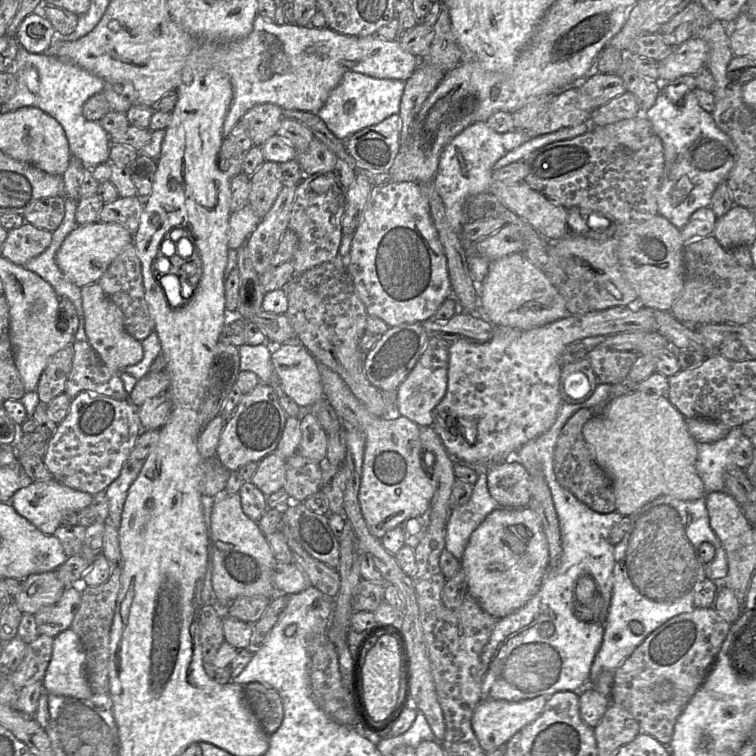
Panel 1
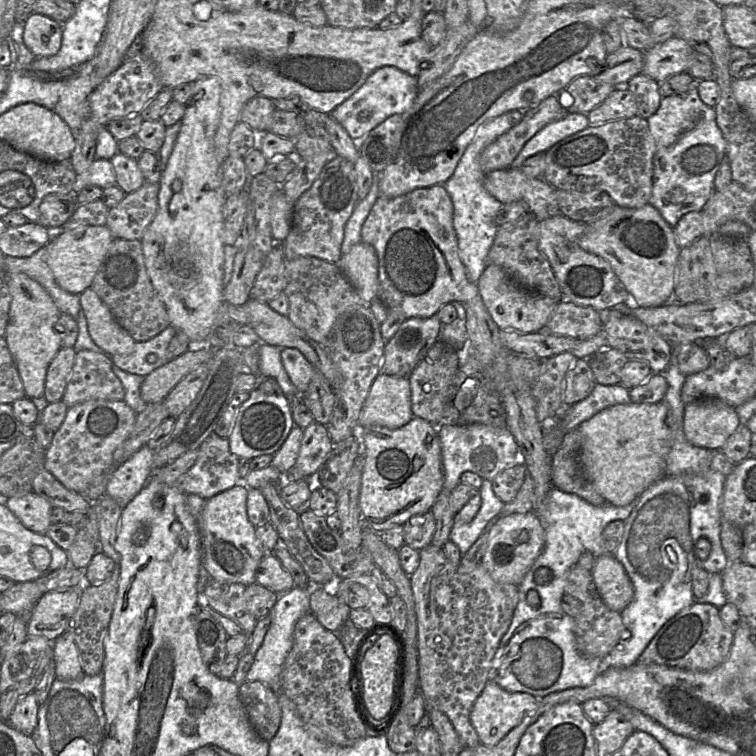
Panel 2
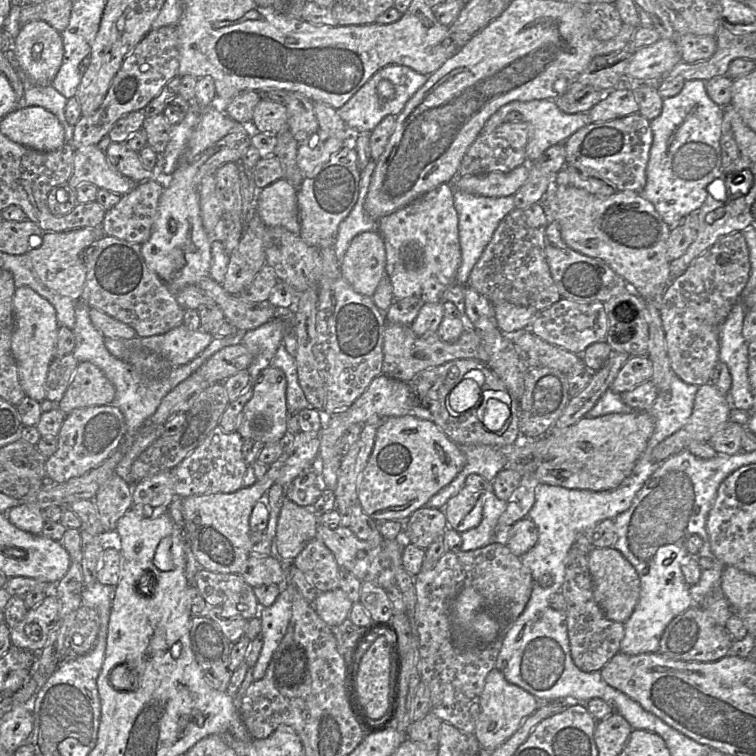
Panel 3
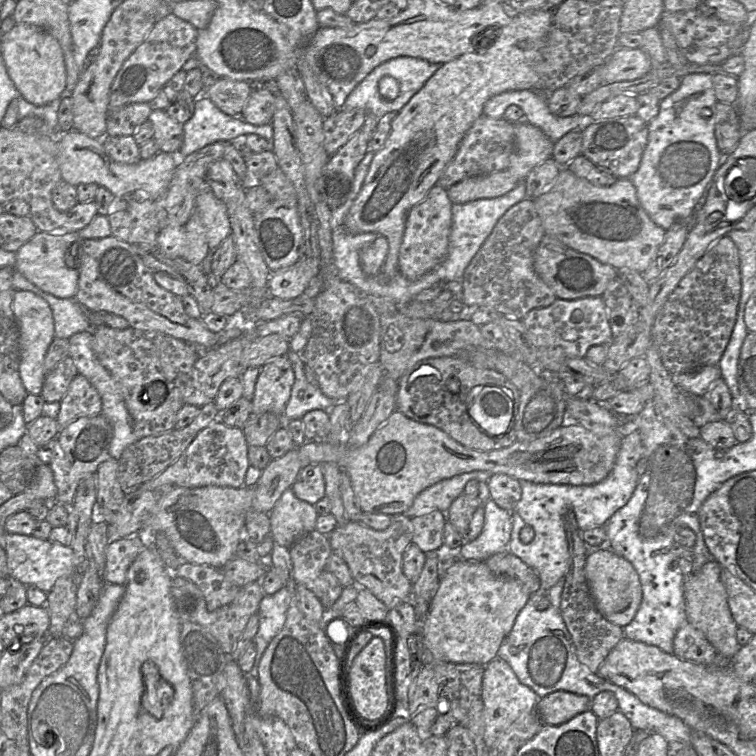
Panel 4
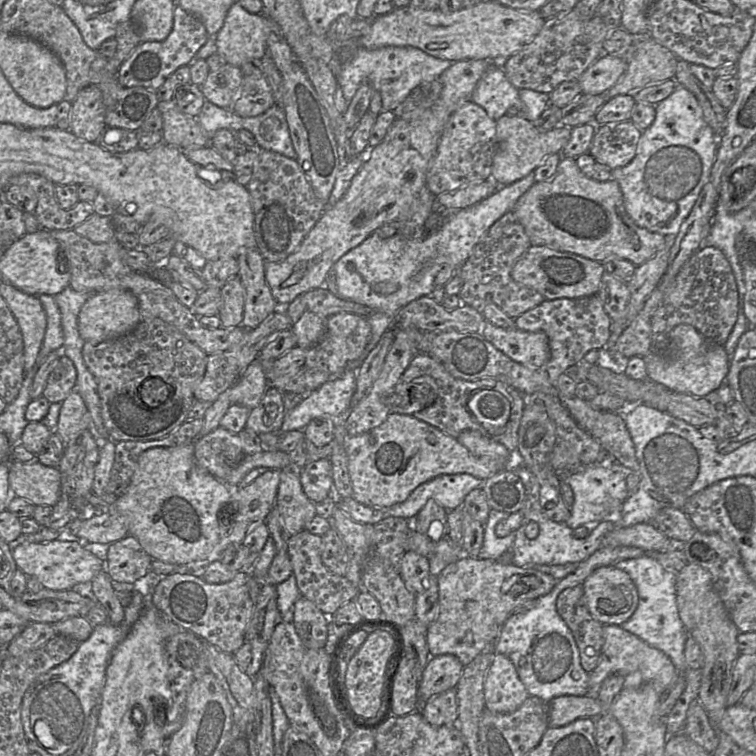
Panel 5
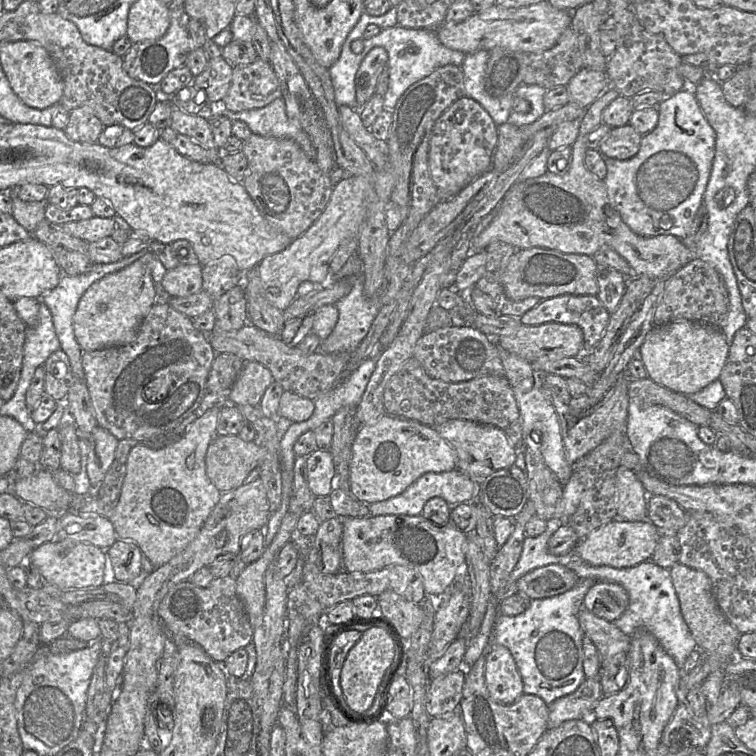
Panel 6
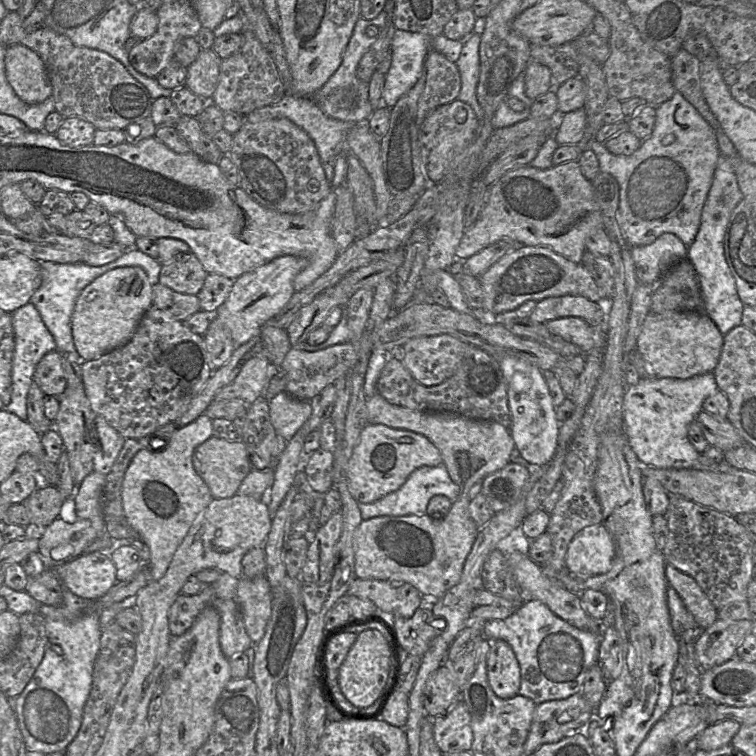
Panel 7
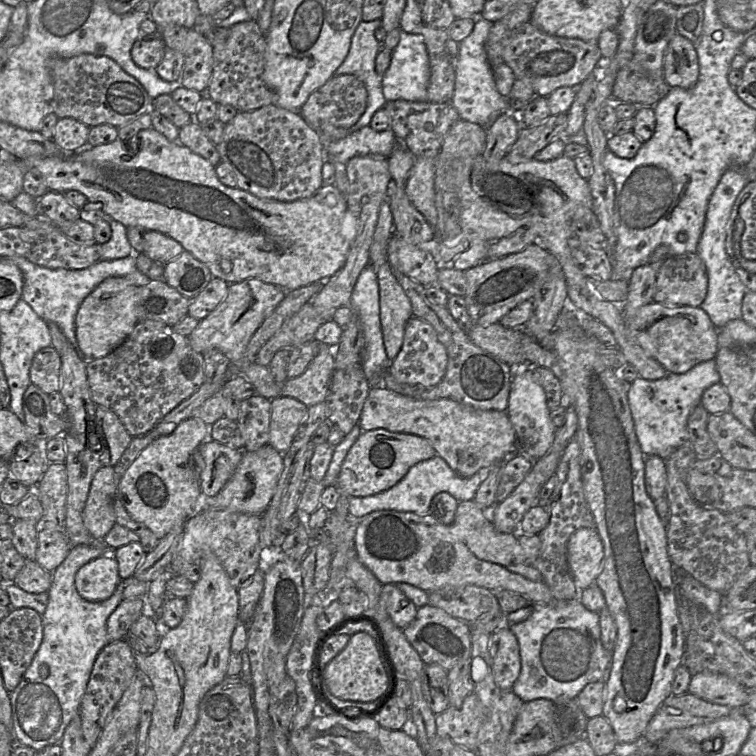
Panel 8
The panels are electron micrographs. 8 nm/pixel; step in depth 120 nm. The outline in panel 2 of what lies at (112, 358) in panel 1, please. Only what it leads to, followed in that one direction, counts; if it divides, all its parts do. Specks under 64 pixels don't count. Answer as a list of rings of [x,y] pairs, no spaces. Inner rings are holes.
[[[88,288],[79,295],[79,298],[89,334],[95,344],[109,356],[132,354],[135,340],[117,322],[100,297]]]

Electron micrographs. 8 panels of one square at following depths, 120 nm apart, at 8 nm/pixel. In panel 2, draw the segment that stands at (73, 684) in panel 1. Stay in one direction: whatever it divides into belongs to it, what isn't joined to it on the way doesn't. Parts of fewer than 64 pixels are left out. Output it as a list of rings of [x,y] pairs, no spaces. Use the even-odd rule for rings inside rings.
[[[67,631],[52,642],[52,647],[56,678],[73,681],[85,675],[77,646]]]

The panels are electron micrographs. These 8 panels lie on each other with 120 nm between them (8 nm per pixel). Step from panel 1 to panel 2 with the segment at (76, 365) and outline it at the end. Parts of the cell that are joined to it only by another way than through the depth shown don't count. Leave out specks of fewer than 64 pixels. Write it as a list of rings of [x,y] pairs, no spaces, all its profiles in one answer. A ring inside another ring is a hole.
[[[80,350],[75,355],[75,362],[67,383],[63,402],[71,407],[89,400],[124,400],[125,390],[120,379],[113,372],[113,362],[104,352]]]

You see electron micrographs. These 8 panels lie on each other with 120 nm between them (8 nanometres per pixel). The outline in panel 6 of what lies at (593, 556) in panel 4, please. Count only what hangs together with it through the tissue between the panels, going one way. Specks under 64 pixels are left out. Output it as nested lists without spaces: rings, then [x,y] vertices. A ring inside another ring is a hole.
[[[599,581],[587,591],[583,606],[609,622],[618,619],[629,605],[627,591],[619,584]]]

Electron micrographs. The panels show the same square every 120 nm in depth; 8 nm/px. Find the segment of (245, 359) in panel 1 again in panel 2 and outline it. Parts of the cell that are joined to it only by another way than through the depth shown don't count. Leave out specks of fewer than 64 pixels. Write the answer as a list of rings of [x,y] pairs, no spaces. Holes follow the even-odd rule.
[[[259,343],[259,375],[275,378],[287,396],[300,395],[283,366],[281,349],[267,343]]]

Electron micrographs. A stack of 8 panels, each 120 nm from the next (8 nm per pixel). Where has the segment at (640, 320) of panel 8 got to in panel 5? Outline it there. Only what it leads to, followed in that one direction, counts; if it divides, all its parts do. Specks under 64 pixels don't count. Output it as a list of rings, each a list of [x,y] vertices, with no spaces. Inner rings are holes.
[[[686,324],[678,325],[671,331],[666,350],[652,351],[644,356],[644,360],[648,379],[694,397],[705,397],[716,391],[726,382],[730,368],[730,358],[724,345],[706,339],[696,328]]]

